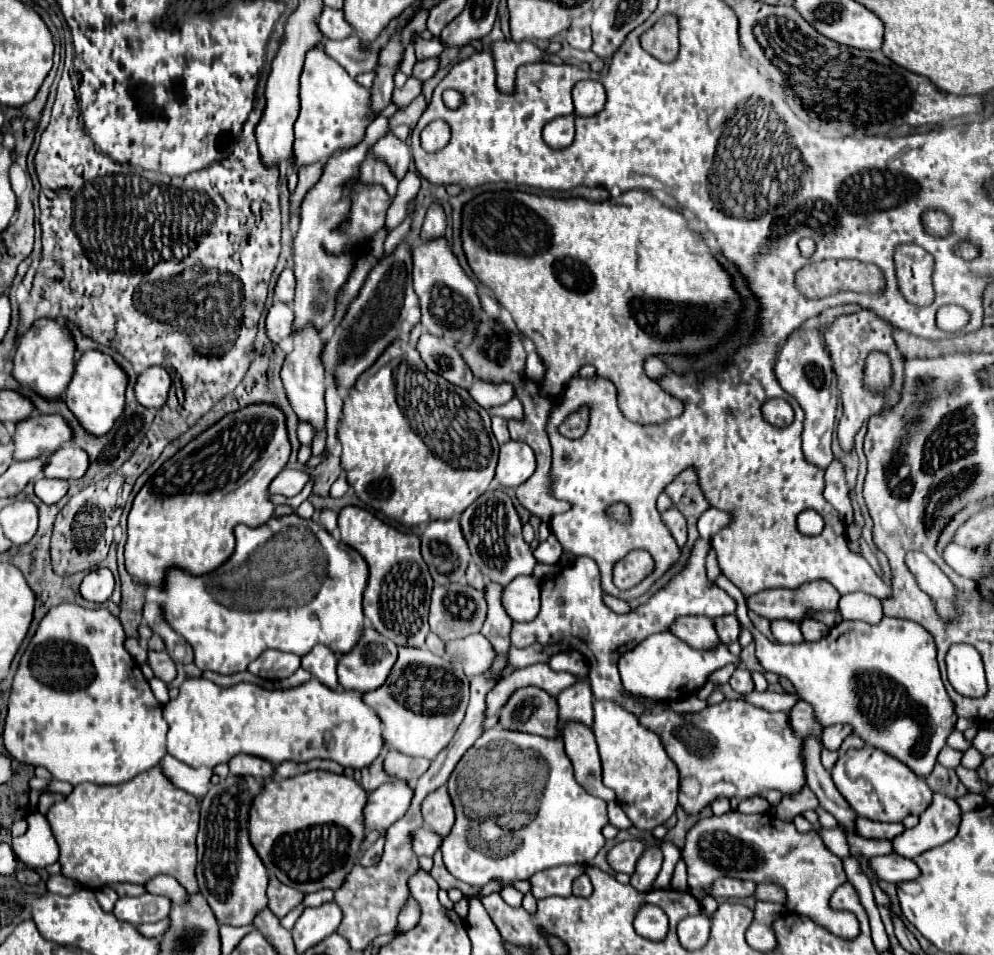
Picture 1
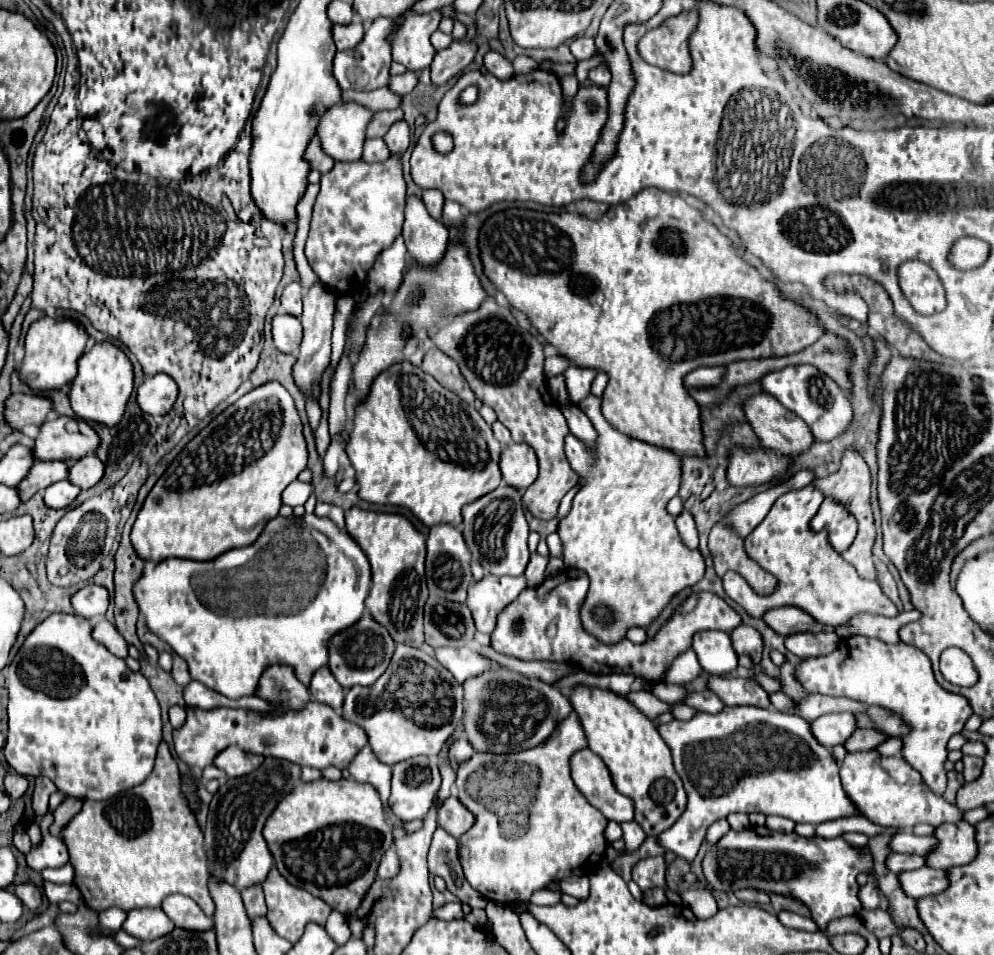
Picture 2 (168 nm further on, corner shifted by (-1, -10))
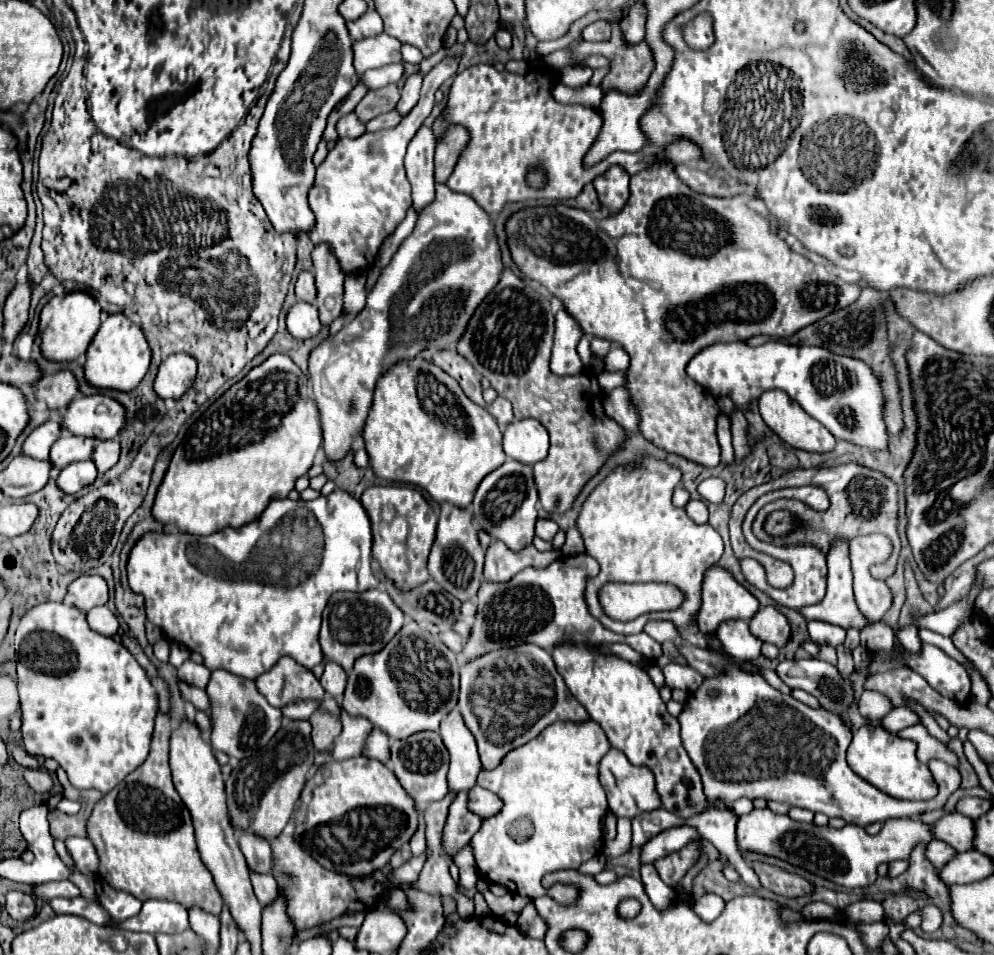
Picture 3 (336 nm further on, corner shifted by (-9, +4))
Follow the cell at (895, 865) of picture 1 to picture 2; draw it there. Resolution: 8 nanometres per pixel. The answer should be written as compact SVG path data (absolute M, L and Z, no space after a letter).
M924 866L924 870L912 870L908 874L900 874L902 888L912 898L924 898L944 892L950 886L946 870L934 870Z

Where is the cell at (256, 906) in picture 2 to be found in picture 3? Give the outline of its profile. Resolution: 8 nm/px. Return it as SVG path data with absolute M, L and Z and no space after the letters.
M240 832L238 844L240 850L248 862L248 868L252 872L270 872L272 868L272 854L270 854L270 844L264 838L254 836L252 832Z

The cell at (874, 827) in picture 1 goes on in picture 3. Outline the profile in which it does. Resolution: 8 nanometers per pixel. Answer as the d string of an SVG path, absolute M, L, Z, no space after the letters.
M958 812L942 816L938 822L934 822L932 832L936 832L936 840L952 844L956 852L966 852L972 848L972 838L974 838L972 820Z

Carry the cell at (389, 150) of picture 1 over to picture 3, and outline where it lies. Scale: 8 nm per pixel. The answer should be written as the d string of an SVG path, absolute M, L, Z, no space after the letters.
M420 74L410 76L406 80L406 86L402 88L402 98L400 98L398 106L396 106L400 116L406 116L416 106L416 100L420 100L420 86L422 86L422 76Z

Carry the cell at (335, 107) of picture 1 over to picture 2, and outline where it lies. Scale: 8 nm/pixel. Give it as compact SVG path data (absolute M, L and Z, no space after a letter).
M338 102L332 106L318 126L322 148L334 160L362 158L362 144L366 140L366 124L372 118L372 110L356 106L354 102Z

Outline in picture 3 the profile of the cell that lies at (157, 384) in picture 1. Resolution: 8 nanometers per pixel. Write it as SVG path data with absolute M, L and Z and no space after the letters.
M172 354L162 360L158 374L154 378L156 394L164 400L180 398L194 382L196 360L188 354Z

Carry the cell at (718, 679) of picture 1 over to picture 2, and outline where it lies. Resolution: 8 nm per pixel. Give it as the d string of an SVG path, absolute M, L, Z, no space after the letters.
M659 682L653 685L652 693L660 700L673 704L681 701L686 696L687 691L678 685L669 685Z

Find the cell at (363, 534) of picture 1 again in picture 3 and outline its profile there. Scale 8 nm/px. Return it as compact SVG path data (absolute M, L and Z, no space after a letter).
M372 486L360 496L364 510L372 524L372 556L380 564L382 574L402 592L410 592L428 580L428 554L436 532L436 514L424 496L408 486Z

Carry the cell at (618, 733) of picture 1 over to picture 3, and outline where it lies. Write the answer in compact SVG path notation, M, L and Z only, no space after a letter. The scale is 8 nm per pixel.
M556 646L554 662L574 698L586 708L590 718L604 728L610 744L622 750L632 764L652 770L662 808L680 818L704 812L706 796L702 792L700 774L682 746L678 720L668 714L666 704L648 674L636 664L600 656L588 646Z

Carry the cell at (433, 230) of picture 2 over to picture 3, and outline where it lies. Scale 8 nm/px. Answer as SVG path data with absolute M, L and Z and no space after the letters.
M422 126L420 132L408 144L408 154L404 158L406 176L412 184L412 200L414 210L420 214L432 198L436 198L436 182L434 182L434 136L432 130Z

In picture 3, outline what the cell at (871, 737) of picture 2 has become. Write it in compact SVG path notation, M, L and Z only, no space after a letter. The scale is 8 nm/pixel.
M894 708L892 712L888 712L888 716L884 716L884 720L880 720L880 726L892 734L900 732L906 726L918 724L918 716L916 712L910 712L908 708Z

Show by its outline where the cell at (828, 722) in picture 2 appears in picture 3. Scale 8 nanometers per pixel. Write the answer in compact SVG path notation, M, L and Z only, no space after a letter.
M864 692L858 700L858 712L866 720L872 720L874 724L880 722L890 710L892 710L892 704L888 702L886 696L882 696L878 692Z

